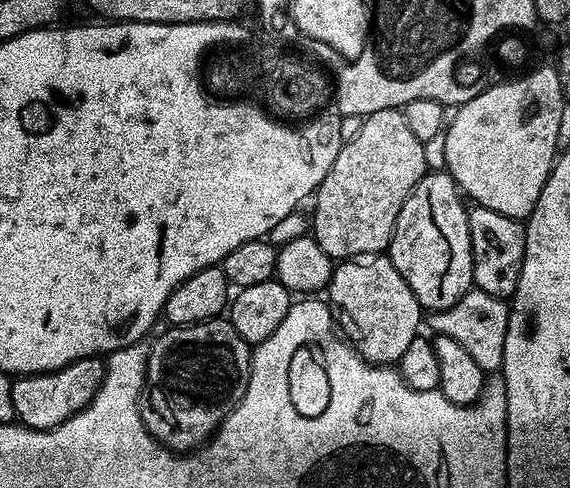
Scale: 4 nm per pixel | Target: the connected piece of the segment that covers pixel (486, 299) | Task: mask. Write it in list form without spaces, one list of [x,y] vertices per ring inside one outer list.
[[[475,287],[451,308],[432,312],[428,316],[427,325],[430,325],[435,335],[451,337],[453,341],[464,346],[469,357],[472,357],[485,373],[495,373],[503,365],[509,311],[510,306],[506,300],[495,298]]]

